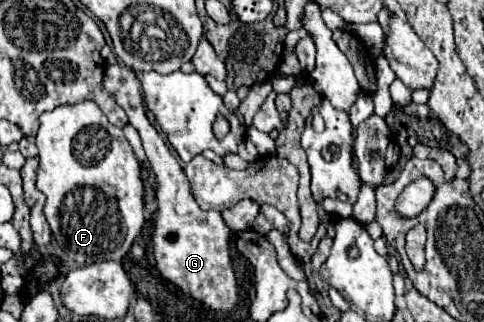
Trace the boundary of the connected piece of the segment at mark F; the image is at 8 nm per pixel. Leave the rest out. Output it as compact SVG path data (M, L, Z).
M94 101L60 105L54 111L40 115L36 147L40 157L36 187L46 195L44 215L58 245L78 265L90 265L110 259L120 261L130 251L132 243L142 233L142 227L146 223L140 165L134 157L134 151L130 149L130 143L126 141L126 137L122 137L122 131L108 121L108 117Z

